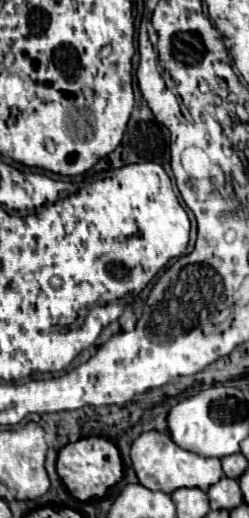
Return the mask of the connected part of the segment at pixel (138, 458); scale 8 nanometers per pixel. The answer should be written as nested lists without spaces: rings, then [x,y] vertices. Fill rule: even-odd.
[[[149,431],[135,439],[135,443],[131,445],[131,461],[139,483],[145,485],[147,489],[163,491],[163,493],[173,493],[175,489],[181,487],[197,487],[207,491],[213,483],[217,483],[223,477],[219,459],[215,457],[209,459],[209,457],[199,457],[195,453],[189,453],[177,447],[167,433],[159,433],[159,431]]]

